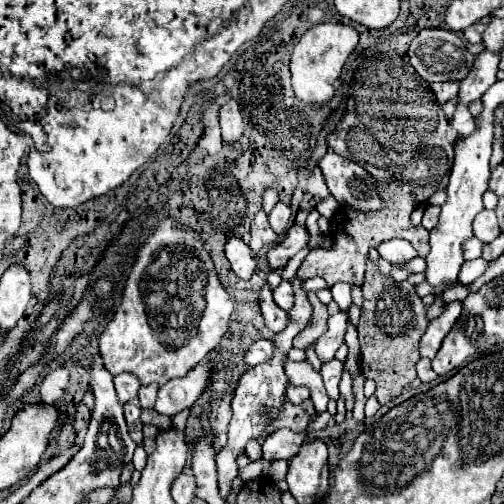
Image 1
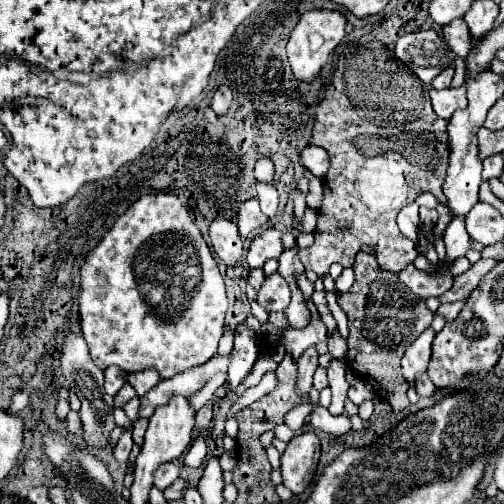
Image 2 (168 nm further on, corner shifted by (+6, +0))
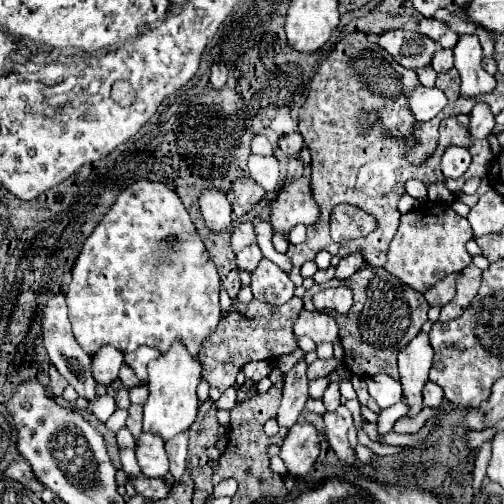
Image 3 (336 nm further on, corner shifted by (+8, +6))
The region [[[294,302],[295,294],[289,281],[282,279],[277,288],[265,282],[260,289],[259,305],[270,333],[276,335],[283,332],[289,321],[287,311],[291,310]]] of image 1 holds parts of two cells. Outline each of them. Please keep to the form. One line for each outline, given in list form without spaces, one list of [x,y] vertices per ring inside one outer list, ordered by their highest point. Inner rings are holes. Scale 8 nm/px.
[[[282,279],[277,288],[272,289],[273,300],[282,310],[289,311],[295,302],[295,294],[292,284]]]
[[[265,282],[259,294],[259,305],[262,316],[266,321],[266,326],[270,333],[274,335],[283,332],[284,327],[288,324],[287,311],[282,310],[273,300],[272,287]]]

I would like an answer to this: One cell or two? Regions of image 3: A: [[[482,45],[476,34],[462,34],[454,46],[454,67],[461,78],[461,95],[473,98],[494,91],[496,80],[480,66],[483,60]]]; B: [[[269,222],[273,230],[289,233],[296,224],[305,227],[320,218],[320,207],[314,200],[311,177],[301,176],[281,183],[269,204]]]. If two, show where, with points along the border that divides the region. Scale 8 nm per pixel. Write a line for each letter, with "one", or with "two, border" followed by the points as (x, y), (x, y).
A: one
B: one

